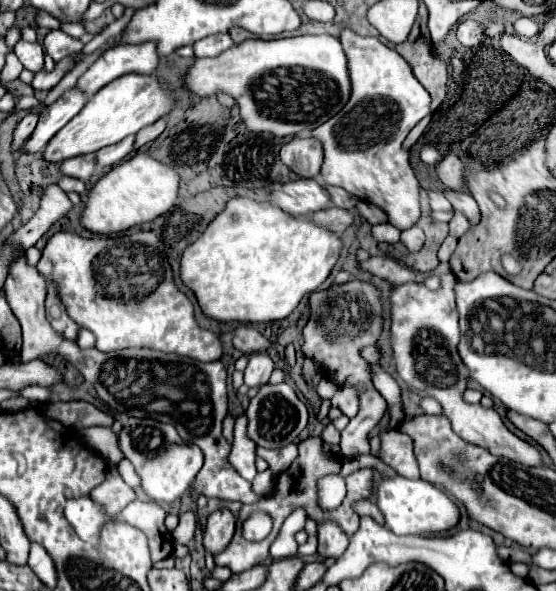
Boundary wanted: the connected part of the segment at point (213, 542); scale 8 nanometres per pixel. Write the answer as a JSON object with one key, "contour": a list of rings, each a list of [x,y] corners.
{"contour":[[[228,508],[212,512],[204,528],[204,548],[212,554],[222,552],[228,546],[234,530],[236,530],[236,516]]]}

